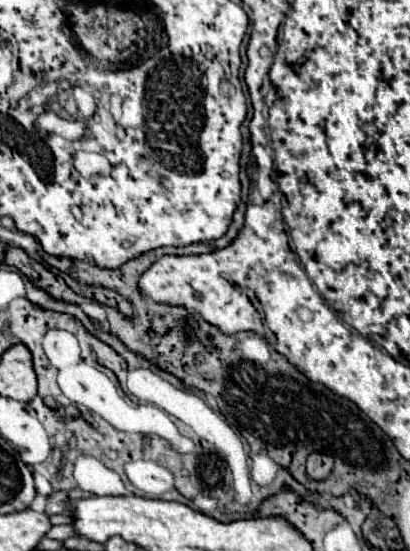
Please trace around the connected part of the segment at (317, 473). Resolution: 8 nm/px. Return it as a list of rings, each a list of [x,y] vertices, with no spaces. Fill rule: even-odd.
[[[317,451],[307,457],[307,475],[311,479],[325,479],[331,473],[331,467],[333,467],[333,457],[327,453]]]

